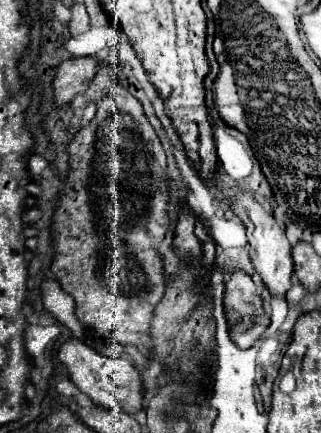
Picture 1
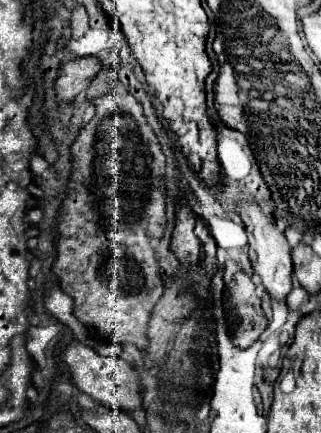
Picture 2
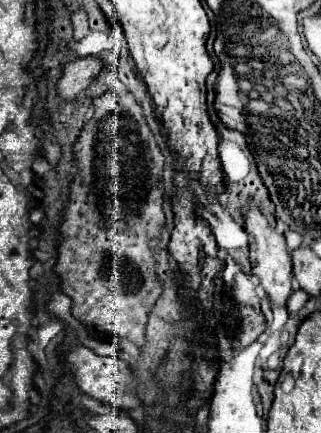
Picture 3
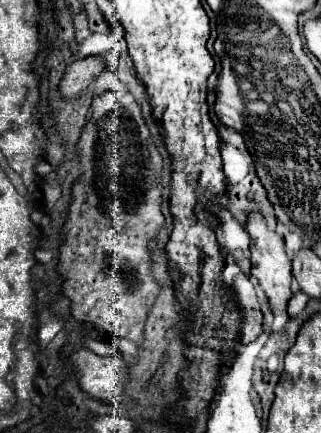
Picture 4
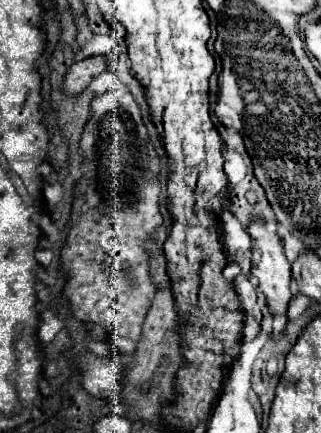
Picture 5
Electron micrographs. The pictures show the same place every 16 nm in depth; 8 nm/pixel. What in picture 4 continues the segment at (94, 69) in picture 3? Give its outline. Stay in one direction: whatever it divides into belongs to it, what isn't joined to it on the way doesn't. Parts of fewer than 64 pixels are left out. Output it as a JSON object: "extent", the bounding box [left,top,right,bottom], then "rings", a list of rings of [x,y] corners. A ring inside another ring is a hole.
{"extent":[60,56,106,98],"rings":[[[88,56],[84,60],[78,60],[66,68],[66,74],[60,82],[60,92],[66,98],[76,98],[82,94],[90,82],[106,68],[106,60],[102,56]]]}

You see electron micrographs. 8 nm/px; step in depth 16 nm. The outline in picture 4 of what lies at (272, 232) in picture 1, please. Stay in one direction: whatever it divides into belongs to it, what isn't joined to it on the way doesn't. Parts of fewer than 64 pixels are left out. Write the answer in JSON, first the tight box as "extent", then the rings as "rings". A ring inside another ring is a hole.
{"extent":[248,214,292,312],"rings":[[[250,214],[248,234],[250,234],[250,240],[252,240],[252,246],[250,246],[252,276],[256,276],[260,280],[260,288],[264,290],[264,294],[268,298],[270,310],[282,312],[282,310],[286,310],[288,300],[292,298],[292,286],[290,286],[292,284],[292,264],[290,264],[286,250],[284,250],[284,238],[280,234],[272,234],[266,228],[266,220],[260,214]]]}

